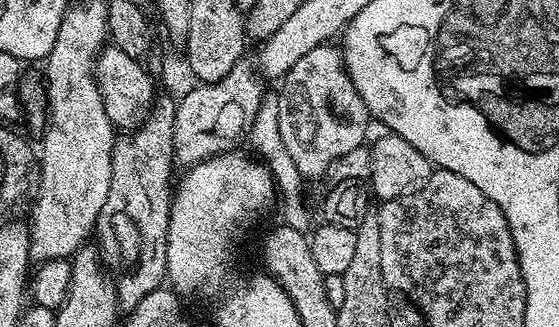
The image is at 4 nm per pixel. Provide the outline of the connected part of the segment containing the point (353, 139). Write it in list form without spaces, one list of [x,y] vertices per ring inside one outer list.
[[[331,42],[321,47],[310,49],[306,57],[301,57],[296,64],[287,71],[278,83],[278,113],[277,125],[281,139],[291,160],[297,166],[298,173],[305,180],[327,176],[328,166],[343,157],[352,149],[365,146],[364,134],[368,131],[370,116],[362,97],[358,97],[358,89],[354,89],[354,81],[350,81],[348,70],[344,67],[344,57],[339,46]]]

